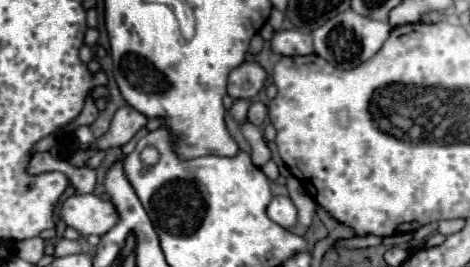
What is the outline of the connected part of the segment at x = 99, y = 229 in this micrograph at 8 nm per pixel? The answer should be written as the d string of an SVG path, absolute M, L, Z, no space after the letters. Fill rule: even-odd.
M96 194L70 196L62 204L60 214L64 222L76 228L82 236L88 234L102 236L118 222L118 210L112 204L112 200L102 200Z

